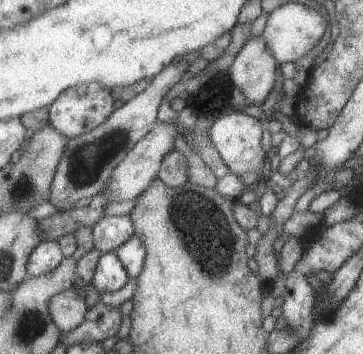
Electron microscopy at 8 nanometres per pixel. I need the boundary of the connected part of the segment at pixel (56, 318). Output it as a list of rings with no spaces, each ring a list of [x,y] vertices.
[[[73,286],[54,294],[48,300],[48,313],[60,334],[66,334],[79,326],[87,310],[81,292]]]

